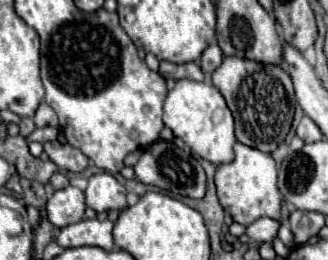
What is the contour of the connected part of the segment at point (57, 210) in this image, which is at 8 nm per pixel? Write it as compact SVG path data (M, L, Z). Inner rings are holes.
M77 187L55 191L47 201L47 217L55 227L65 227L85 217L85 193Z

